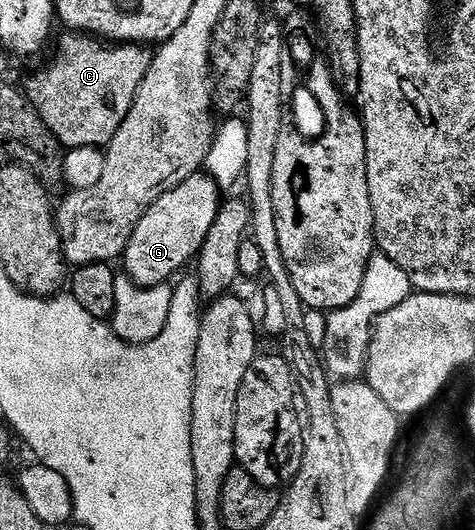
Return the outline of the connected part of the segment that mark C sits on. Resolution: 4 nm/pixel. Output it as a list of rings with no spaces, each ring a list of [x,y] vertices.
[[[66,33],[54,60],[27,81],[24,94],[63,148],[105,149],[116,137],[116,129],[124,125],[153,60],[146,45],[113,44],[84,33]]]

